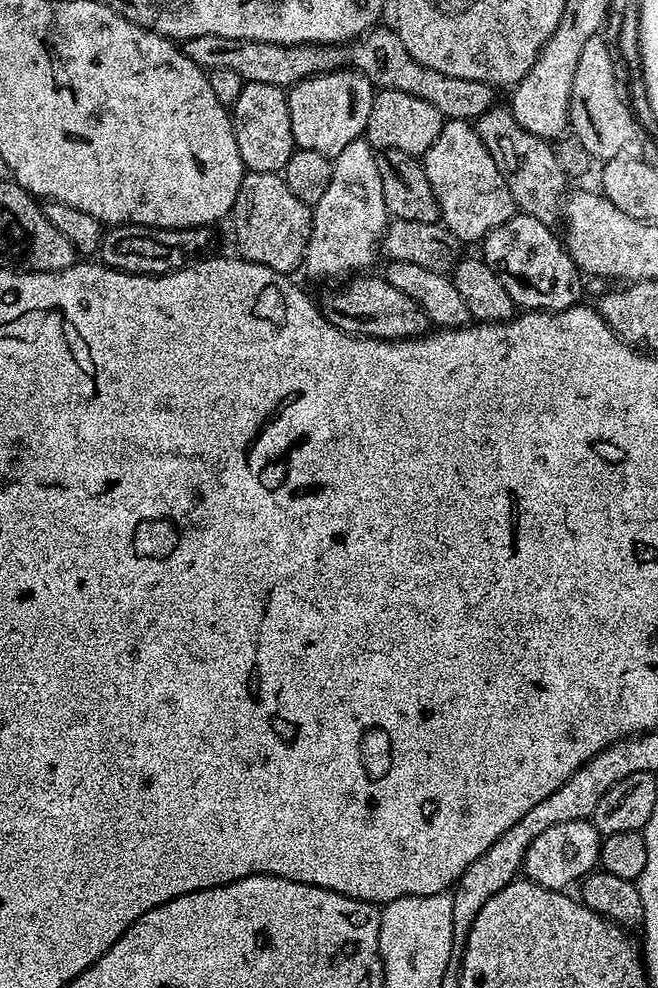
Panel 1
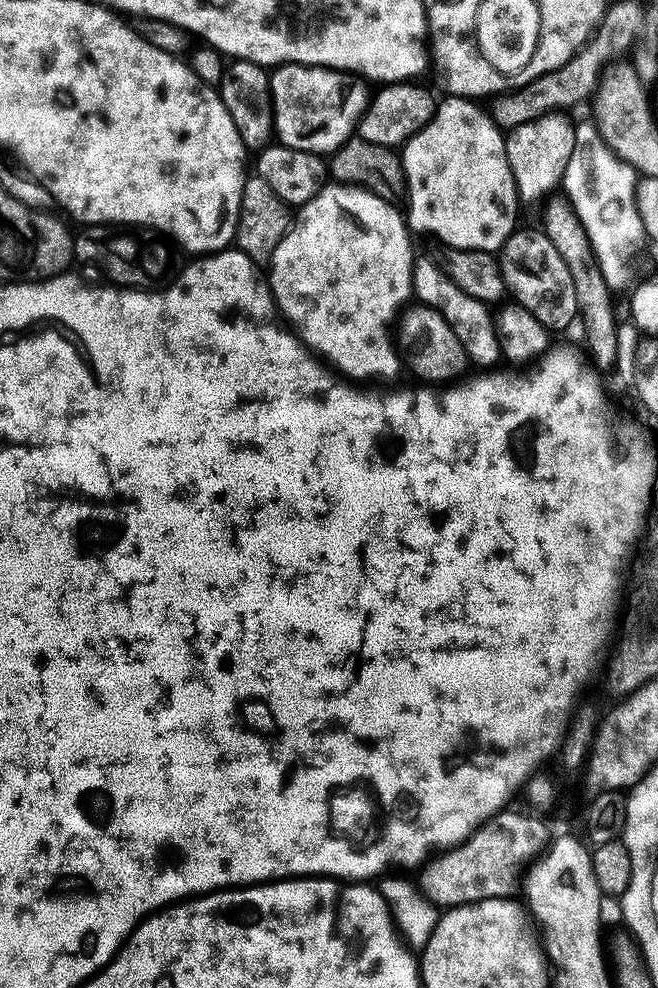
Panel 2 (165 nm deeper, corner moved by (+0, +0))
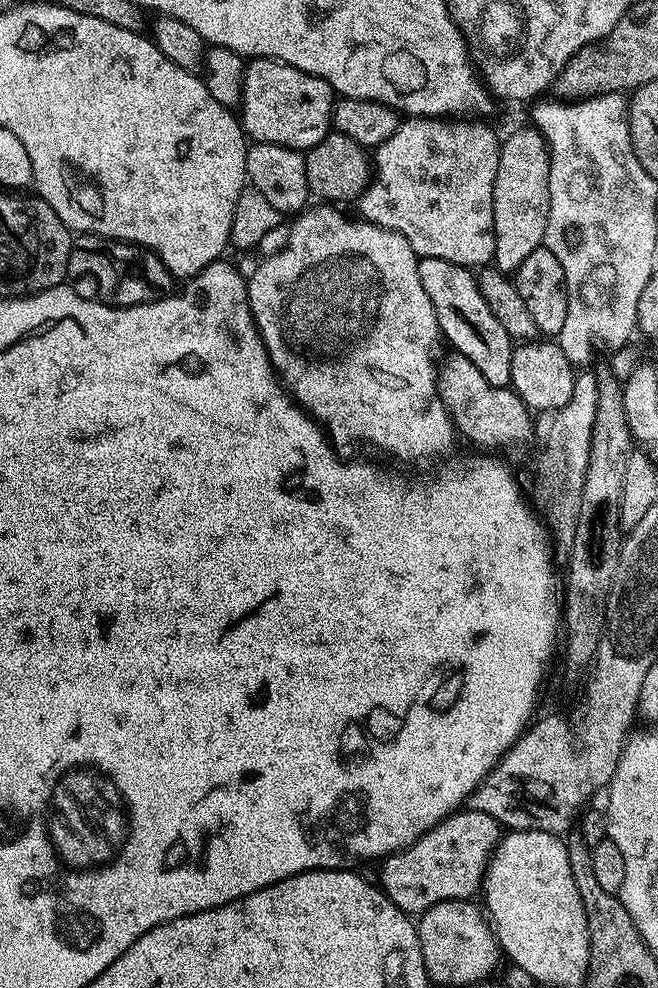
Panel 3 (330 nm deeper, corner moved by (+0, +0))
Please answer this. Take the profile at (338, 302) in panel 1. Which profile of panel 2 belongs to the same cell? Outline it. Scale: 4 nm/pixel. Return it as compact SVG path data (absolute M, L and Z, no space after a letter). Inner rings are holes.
M419 302L409 303L399 313L394 324L394 343L402 353L402 360L406 368L424 380L453 381L461 375L459 372L464 367L469 367L470 364L462 342L458 342L458 334L454 334L454 330L446 322L446 318L442 318L442 314L438 314L438 310Z

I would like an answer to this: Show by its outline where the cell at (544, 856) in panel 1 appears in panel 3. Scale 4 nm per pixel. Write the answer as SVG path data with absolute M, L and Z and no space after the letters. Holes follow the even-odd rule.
M457 810L409 848L383 857L379 887L394 906L409 914L423 914L443 900L468 900L481 891L489 859L501 839L502 825L490 814Z

